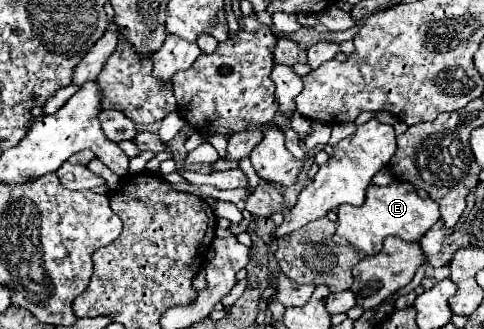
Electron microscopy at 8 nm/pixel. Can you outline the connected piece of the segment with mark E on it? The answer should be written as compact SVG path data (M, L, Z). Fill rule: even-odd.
M394 181L386 187L370 185L366 191L366 201L360 207L340 205L338 207L338 235L344 237L350 245L354 245L364 255L376 255L382 249L382 241L388 235L400 237L404 241L418 241L438 219L440 211L432 199L420 199L412 183Z

